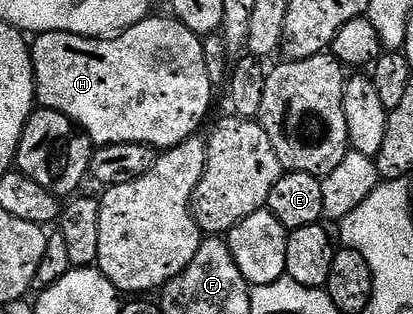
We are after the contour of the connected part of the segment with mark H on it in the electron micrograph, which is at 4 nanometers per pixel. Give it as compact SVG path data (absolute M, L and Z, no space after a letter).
M149 17L132 27L127 27L122 33L115 37L89 37L86 35L71 35L65 31L46 31L35 36L31 44L32 72L36 78L36 98L41 108L62 113L67 119L71 119L93 144L103 145L105 143L146 143L149 147L167 149L176 147L182 141L193 138L196 131L204 123L208 110L212 107L212 91L214 84L210 81L210 73L206 73L206 57L204 56L204 44L201 36L195 35L186 25L182 25L175 17L168 19L155 19Z

